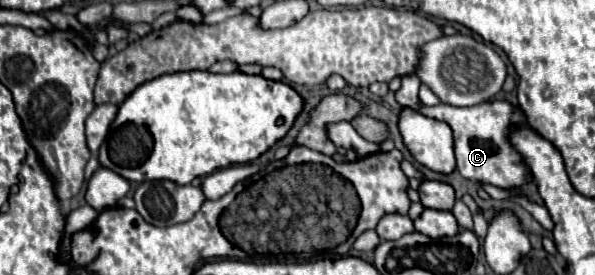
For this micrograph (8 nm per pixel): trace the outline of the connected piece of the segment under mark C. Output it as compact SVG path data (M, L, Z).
M405 77L401 89L395 93L395 99L399 105L415 109L419 113L425 113L433 119L443 121L453 129L453 139L455 139L455 157L457 157L457 169L465 179L473 179L479 183L489 183L501 189L511 189L519 187L527 181L529 171L525 163L521 161L521 155L509 145L507 133L515 125L521 125L521 117L517 111L505 103L505 101L493 101L493 103L481 103L473 107L453 107L439 103L437 107L425 107L421 105L417 97L419 89L419 79L417 77Z

